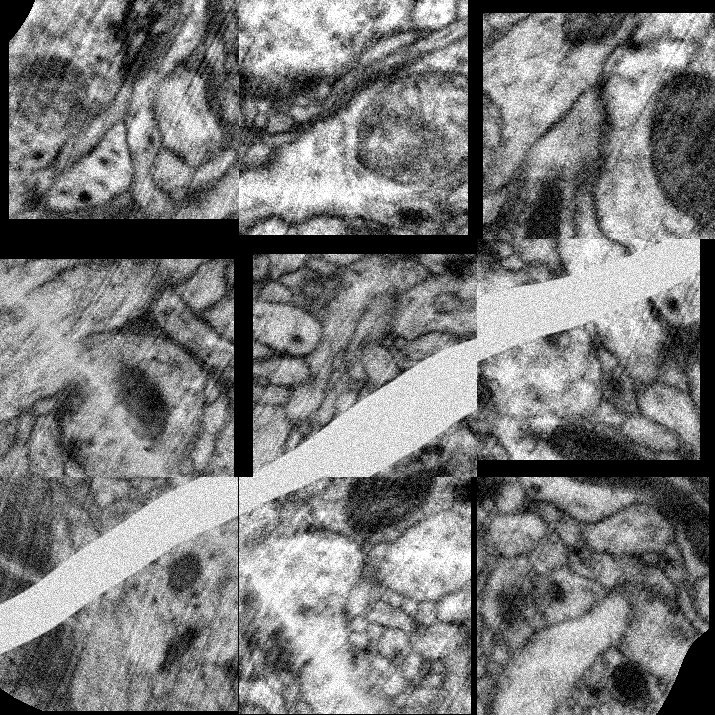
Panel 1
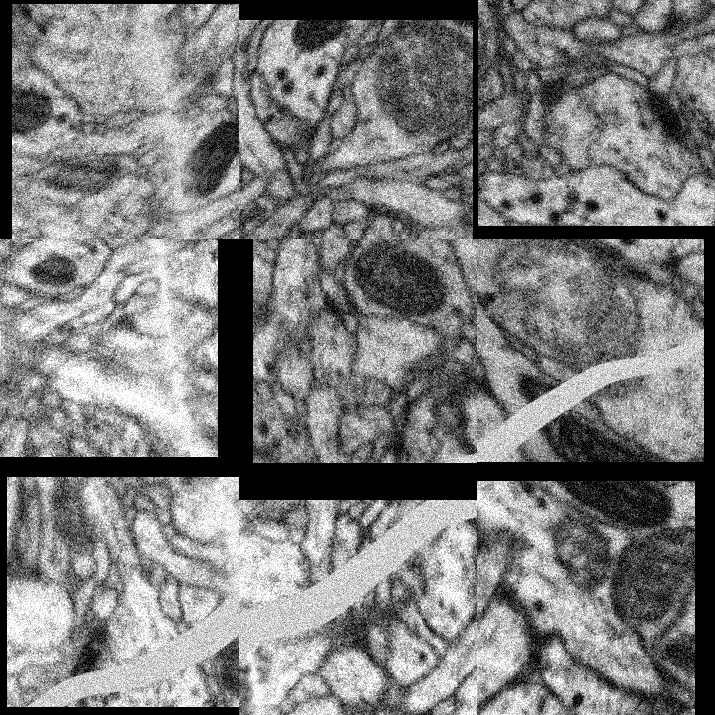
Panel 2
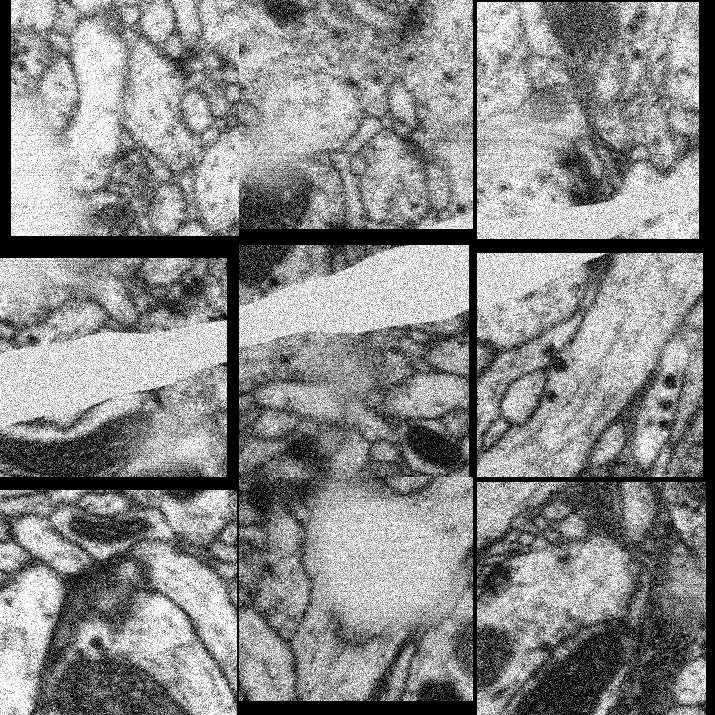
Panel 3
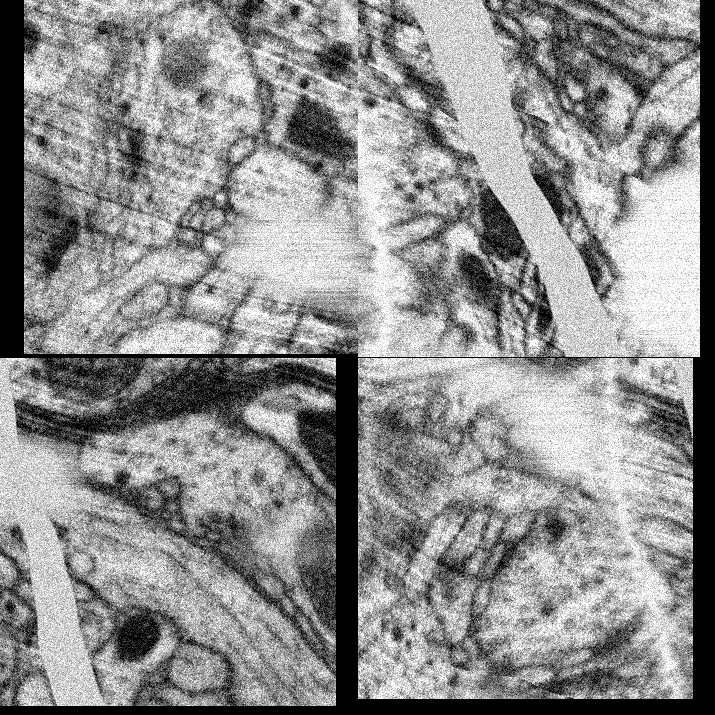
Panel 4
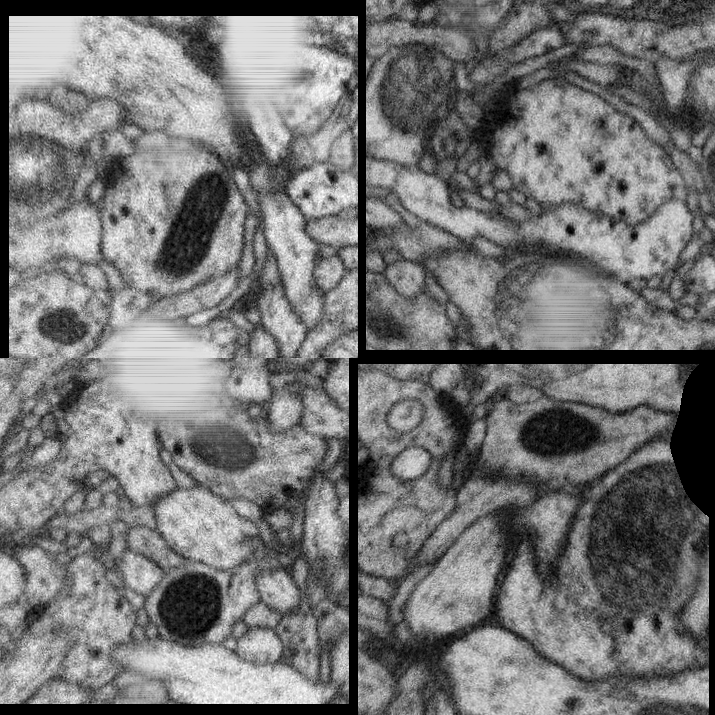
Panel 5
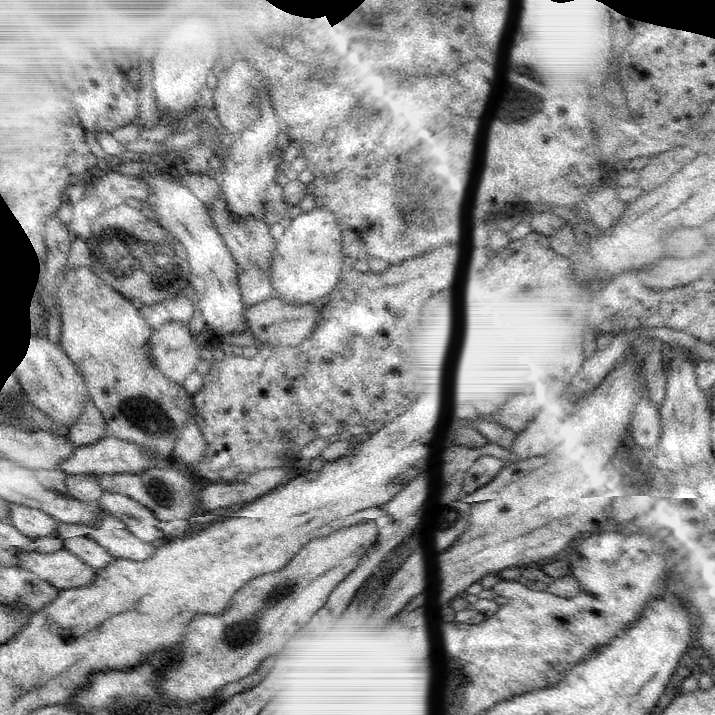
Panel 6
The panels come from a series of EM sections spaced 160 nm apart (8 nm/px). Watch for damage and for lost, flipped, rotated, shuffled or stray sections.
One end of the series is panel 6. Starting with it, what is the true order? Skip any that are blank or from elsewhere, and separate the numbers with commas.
6, 4, 3, 1, 5, 2

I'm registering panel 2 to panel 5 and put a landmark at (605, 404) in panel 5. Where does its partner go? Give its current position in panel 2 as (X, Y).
(656, 457)

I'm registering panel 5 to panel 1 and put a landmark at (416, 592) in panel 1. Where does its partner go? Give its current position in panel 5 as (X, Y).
(150, 516)

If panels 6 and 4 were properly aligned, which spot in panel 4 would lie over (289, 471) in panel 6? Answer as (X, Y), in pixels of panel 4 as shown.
(440, 120)

